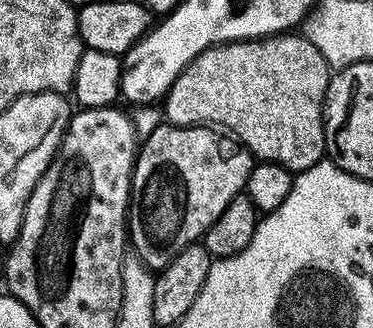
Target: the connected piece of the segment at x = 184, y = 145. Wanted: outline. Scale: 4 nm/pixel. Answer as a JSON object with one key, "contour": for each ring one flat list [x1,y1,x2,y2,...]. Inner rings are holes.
{"contour":[[162,124,138,147,131,171,129,242,134,253,153,272,166,269,179,253,198,243,213,220,225,212,229,200,244,193,253,156,242,142,207,124,173,126]]}

